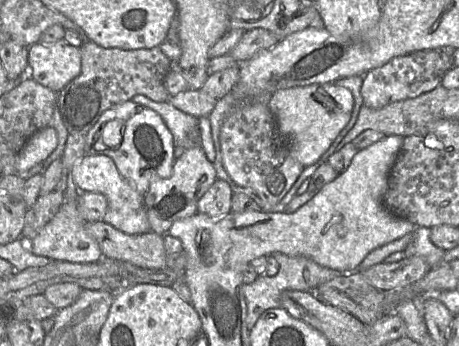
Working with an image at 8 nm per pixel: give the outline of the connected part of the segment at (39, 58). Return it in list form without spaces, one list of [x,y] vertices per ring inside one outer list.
[[[64,38],[51,44],[32,44],[28,49],[28,66],[32,79],[54,92],[59,92],[81,71],[80,48],[70,45]]]

